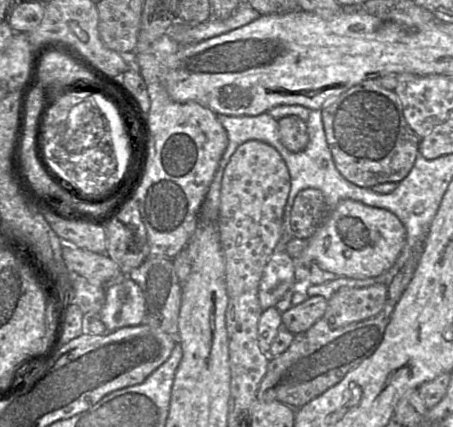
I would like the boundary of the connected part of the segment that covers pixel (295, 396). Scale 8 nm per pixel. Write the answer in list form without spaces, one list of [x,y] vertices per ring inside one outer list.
[[[387,299],[383,309],[374,317],[341,328],[332,328],[321,318],[308,330],[296,334],[286,351],[270,357],[256,399],[261,402],[278,401],[292,409],[300,409],[336,385],[351,369],[376,351],[396,304]]]

